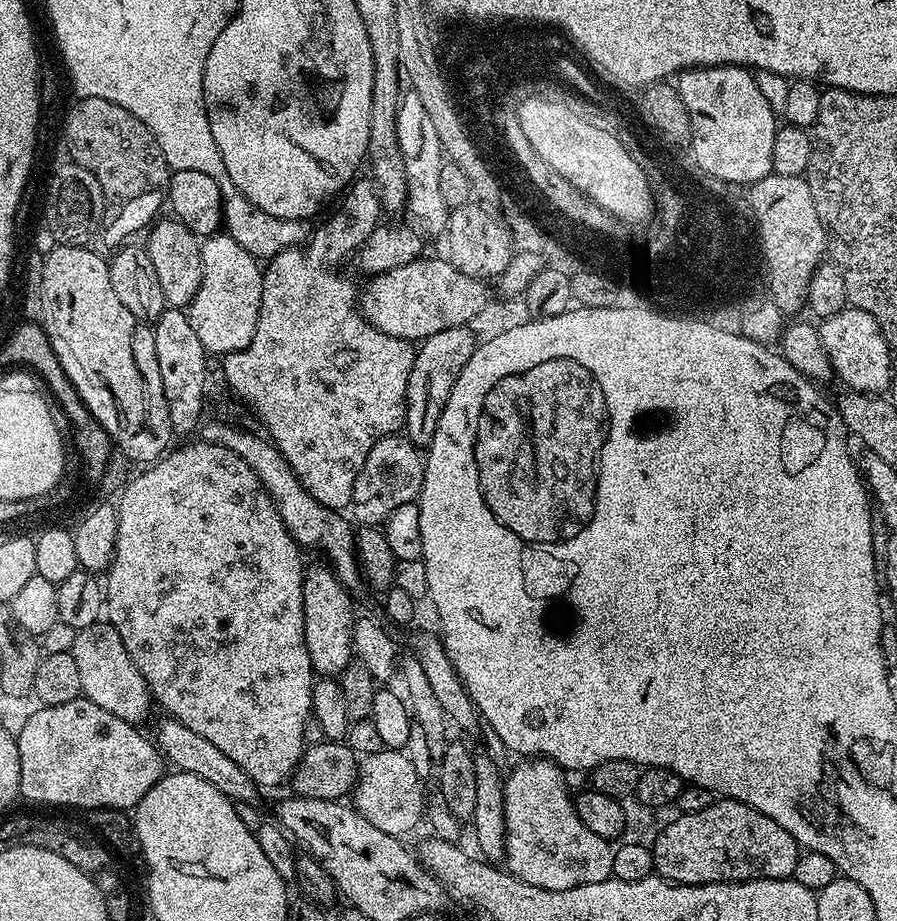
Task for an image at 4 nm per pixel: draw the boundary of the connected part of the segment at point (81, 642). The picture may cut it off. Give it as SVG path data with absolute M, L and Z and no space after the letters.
M97 622L81 628L74 638L71 653L78 666L83 699L94 702L94 706L102 706L102 710L110 710L110 714L126 722L143 725L148 711L154 708L152 691L146 686L146 678L142 678L142 674L134 666L130 654L126 654L126 646L118 630L114 630L114 626L107 622Z

